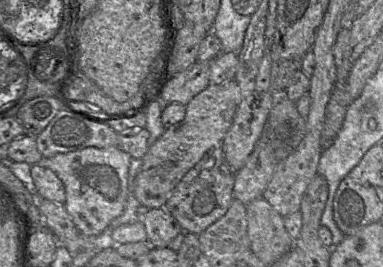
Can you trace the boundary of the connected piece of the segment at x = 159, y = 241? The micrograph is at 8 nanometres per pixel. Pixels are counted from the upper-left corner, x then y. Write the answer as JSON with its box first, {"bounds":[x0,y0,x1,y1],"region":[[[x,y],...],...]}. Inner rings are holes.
{"bounds":[142,208,183,248],"region":[[[152,208],[142,222],[151,247],[165,248],[183,230],[178,221],[164,208]]]}

